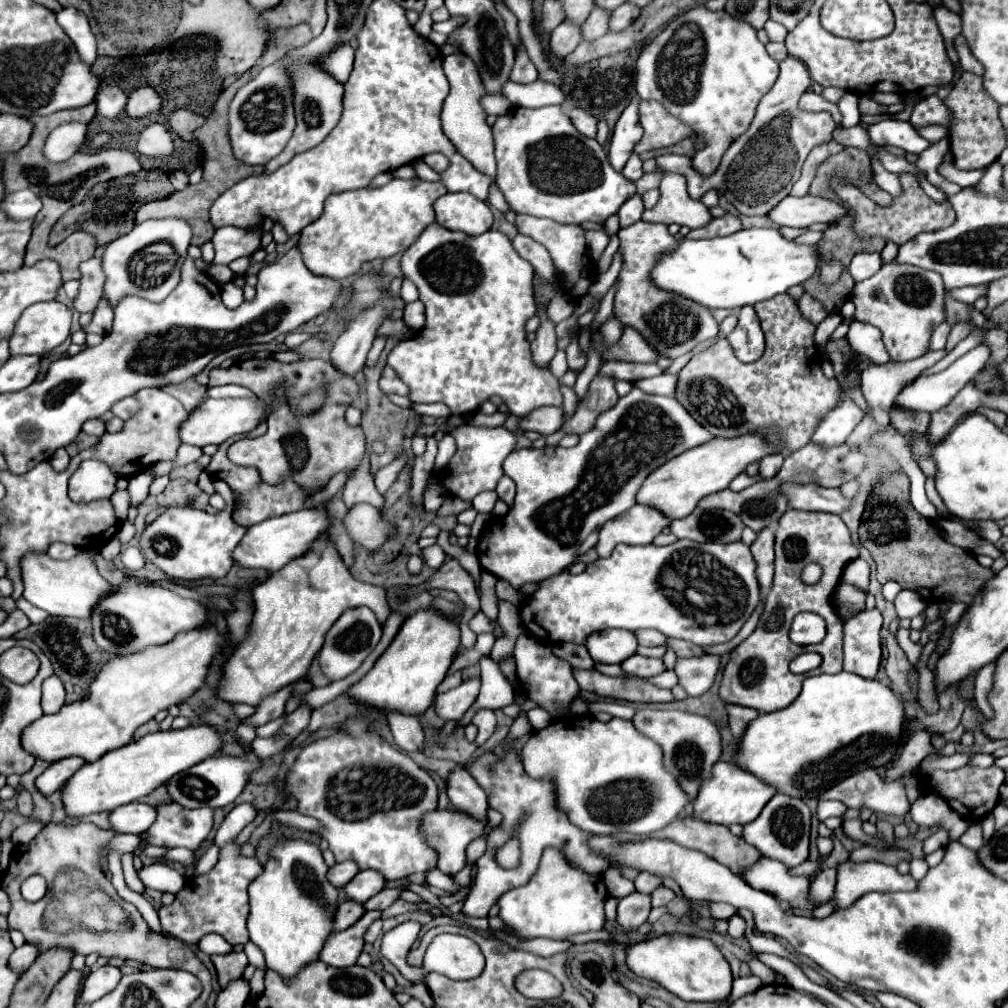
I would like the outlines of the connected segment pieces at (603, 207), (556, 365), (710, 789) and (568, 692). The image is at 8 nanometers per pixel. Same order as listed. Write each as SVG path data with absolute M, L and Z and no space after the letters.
M558 105L526 109L512 107L506 115L498 117L492 127L494 143L496 143L496 185L500 187L504 199L516 213L528 213L532 217L548 217L558 223L574 223L580 225L584 221L604 223L610 215L618 213L622 203L636 193L636 185L628 181L622 173L614 171L608 163L606 151L596 139L584 137L576 131L570 117Z
M558 350L556 352L556 355L550 362L549 368L557 379L561 379L563 377L568 370L566 354L564 351Z
M718 761L712 769L712 777L702 783L700 793L694 799L694 817L700 817L702 821L708 823L720 823L720 825L730 825L730 823L744 825L754 821L764 809L764 805L776 793L778 793L776 787L768 787L768 783L752 777L752 773L744 771L740 765Z
M522 633L518 637L516 647L514 647L514 659L516 659L516 675L518 675L518 681L520 681L526 697L532 699L534 703L538 703L538 707L548 711L552 717L566 715L570 709L570 701L580 693L580 687L578 687L576 679L572 677L570 663L564 659L558 659L552 653L550 643L538 639L530 633Z

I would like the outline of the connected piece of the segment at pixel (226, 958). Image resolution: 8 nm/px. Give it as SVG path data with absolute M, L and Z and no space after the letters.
M232 951L228 955L212 955L210 959L212 959L212 963L218 971L218 983L220 983L222 989L230 981L238 979L244 973L246 965L248 965L248 959L246 959L244 951Z

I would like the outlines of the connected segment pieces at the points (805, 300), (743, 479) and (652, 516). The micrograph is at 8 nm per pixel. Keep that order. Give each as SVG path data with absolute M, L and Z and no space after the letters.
M804 293L804 295L800 297L798 305L800 305L802 315L804 315L806 319L810 319L812 323L816 323L816 325L818 325L818 323L828 315L828 313L824 311L822 303L820 303L820 301L816 301L816 299L812 299L808 293Z
M740 473L740 475L734 479L732 489L734 489L734 491L742 491L742 489L750 487L752 483L756 483L756 481L760 481L760 477L758 477L758 475L756 475L756 477L748 477L746 473Z
M636 503L624 515L604 523L604 527L600 529L596 551L600 557L608 557L618 543L648 545L668 525L670 519L662 511L650 505Z

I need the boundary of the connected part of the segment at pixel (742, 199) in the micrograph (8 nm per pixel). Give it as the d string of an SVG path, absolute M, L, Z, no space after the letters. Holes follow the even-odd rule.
M794 57L780 61L780 75L776 85L762 97L748 131L740 135L724 153L718 171L714 171L712 175L700 175L692 167L692 159L680 155L660 155L656 157L656 167L660 167L660 171L684 175L692 199L700 199L706 191L716 189L718 195L724 195L728 203L738 209L738 213L768 215L772 207L776 207L784 197L790 195L792 185L800 179L800 171L808 153L816 145L832 141L832 131L836 129L830 113L818 113L816 131L816 113L806 113L798 107L798 99L808 87L810 75L804 63ZM740 155L744 155L744 159Z

